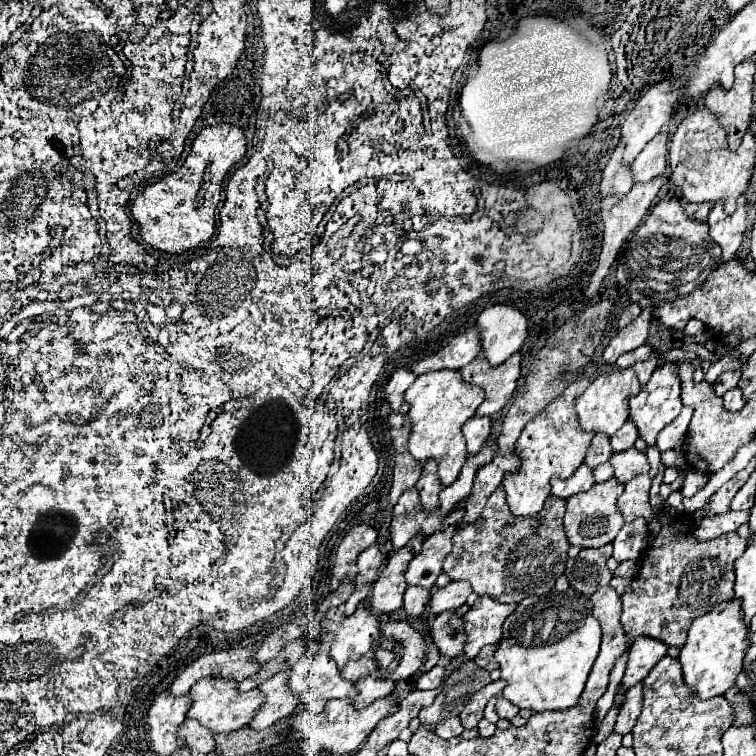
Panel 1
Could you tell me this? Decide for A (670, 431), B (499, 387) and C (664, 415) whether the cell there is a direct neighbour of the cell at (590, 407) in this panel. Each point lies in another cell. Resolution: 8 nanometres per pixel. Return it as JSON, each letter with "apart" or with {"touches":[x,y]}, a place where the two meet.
{"A":"apart","B":"apart","C":{"touches":[628,400]}}

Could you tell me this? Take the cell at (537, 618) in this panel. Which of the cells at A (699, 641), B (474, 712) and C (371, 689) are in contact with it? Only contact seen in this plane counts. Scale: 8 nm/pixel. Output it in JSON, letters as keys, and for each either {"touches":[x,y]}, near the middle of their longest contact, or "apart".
{"A":"apart","B":{"touches":[503,685]},"C":"apart"}

